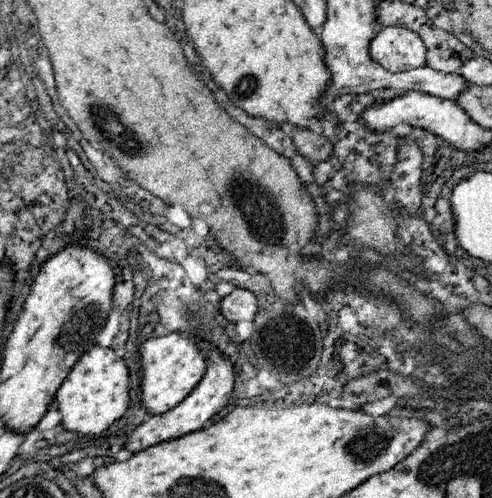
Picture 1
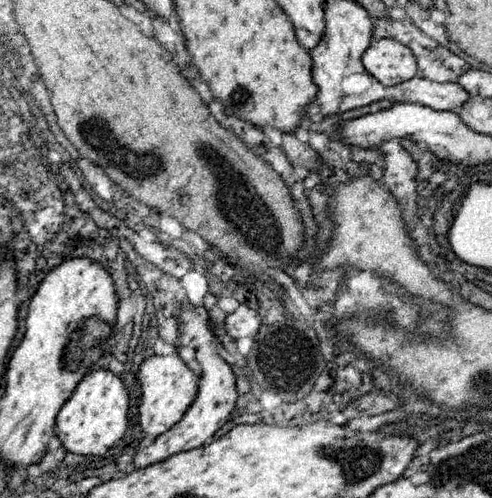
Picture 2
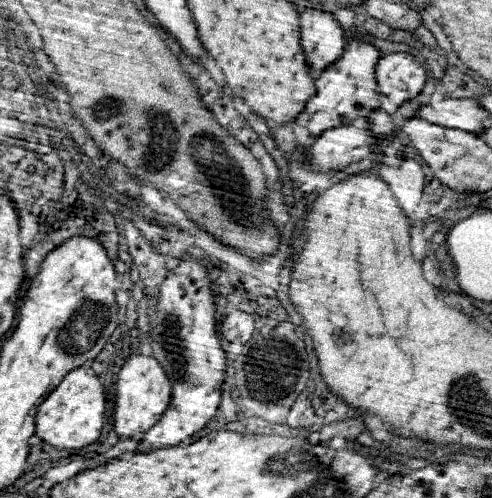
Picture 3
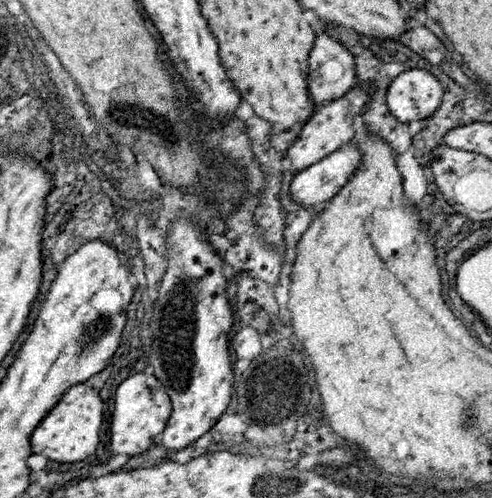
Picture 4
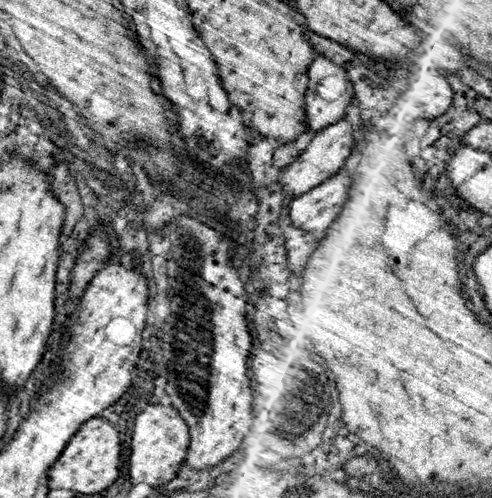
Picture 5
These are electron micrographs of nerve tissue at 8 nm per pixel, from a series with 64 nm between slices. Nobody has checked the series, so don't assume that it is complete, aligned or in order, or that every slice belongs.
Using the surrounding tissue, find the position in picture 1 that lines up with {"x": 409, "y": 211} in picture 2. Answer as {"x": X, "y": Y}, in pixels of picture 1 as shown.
{"x": 413, "y": 200}

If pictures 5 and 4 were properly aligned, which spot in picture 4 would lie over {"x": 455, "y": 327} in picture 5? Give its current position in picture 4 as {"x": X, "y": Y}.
{"x": 434, "y": 331}

